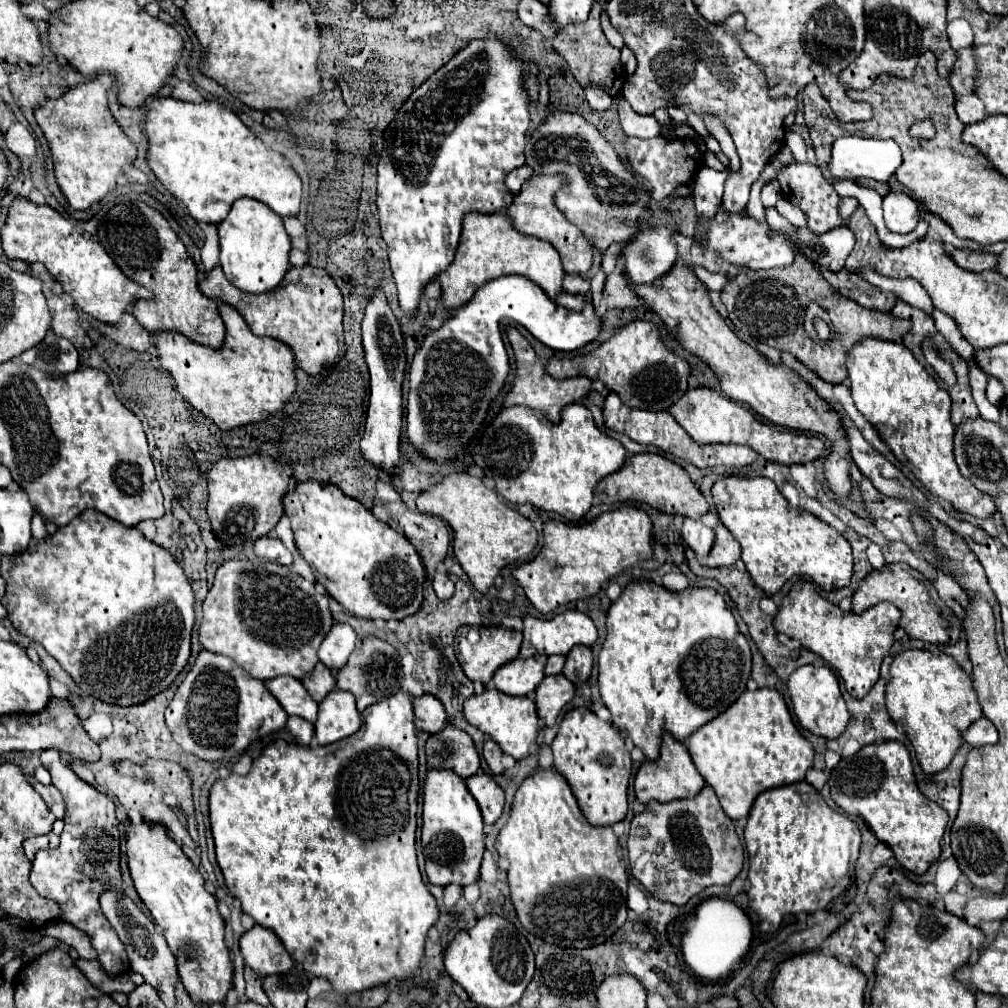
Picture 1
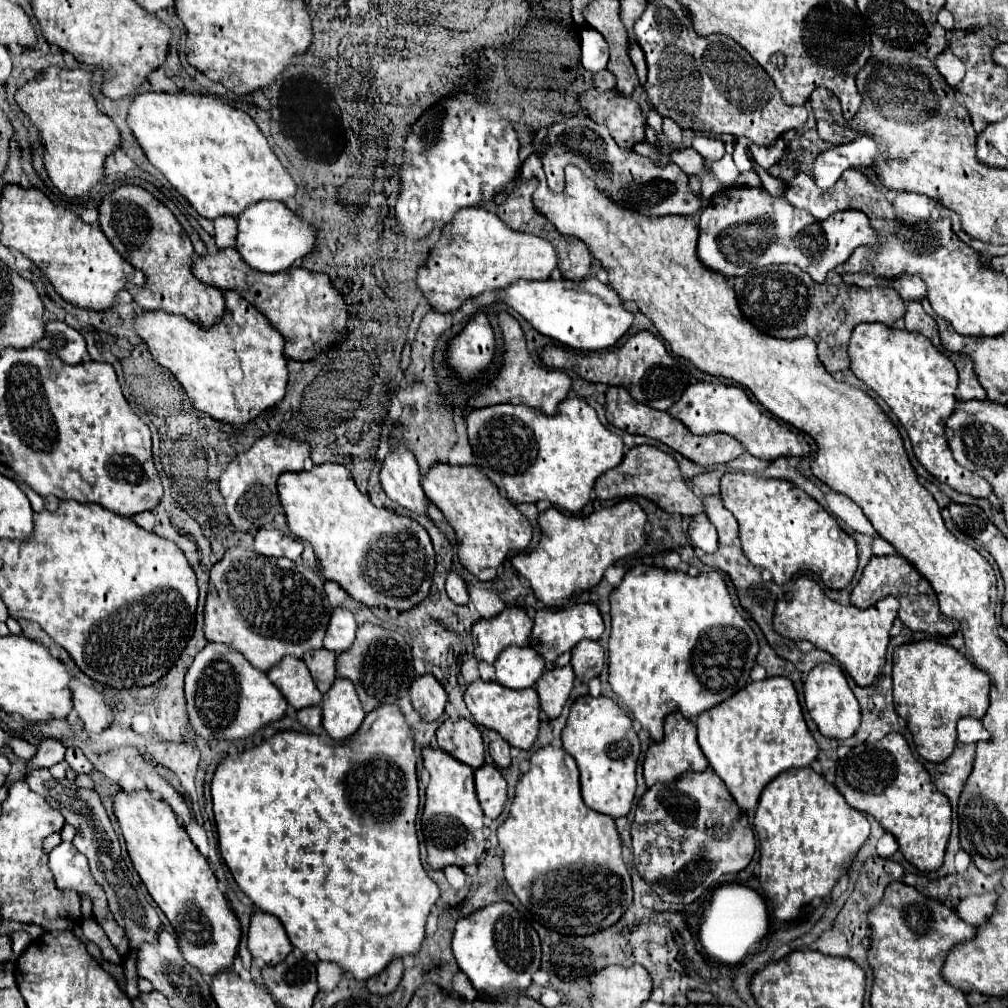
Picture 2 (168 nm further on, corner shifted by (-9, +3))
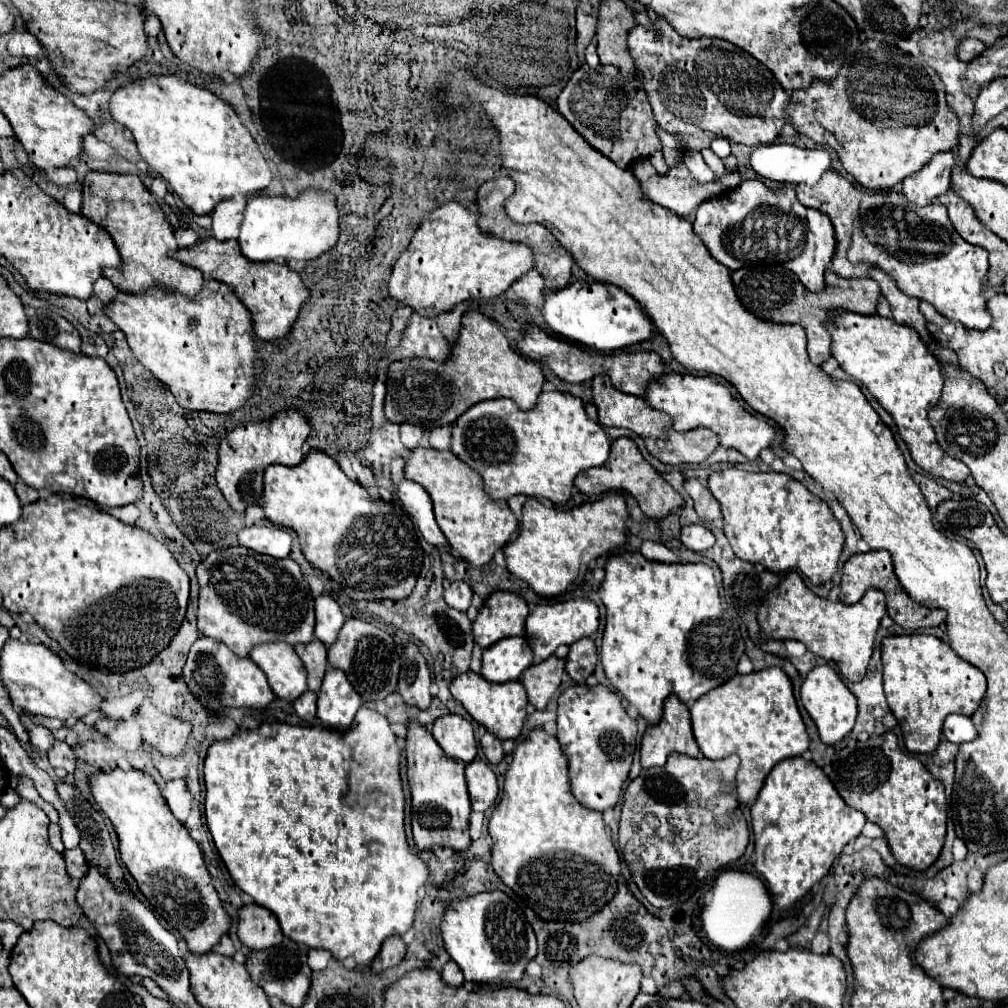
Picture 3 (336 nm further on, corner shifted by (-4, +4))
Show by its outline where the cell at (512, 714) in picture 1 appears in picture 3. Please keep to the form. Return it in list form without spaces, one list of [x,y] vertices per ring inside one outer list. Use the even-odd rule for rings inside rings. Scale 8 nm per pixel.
[[[468,670],[460,676],[456,676],[450,684],[452,696],[466,708],[466,712],[482,726],[486,726],[488,732],[498,736],[500,740],[516,740],[520,736],[524,718],[526,718],[526,690],[524,686],[516,682],[504,682],[504,684],[492,684],[478,676],[476,672]]]

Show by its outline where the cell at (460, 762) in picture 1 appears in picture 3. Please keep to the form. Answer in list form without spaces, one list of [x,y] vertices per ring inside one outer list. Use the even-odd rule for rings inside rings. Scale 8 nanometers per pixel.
[[[456,714],[440,716],[434,726],[432,734],[446,756],[462,762],[472,762],[476,758],[476,740],[472,732],[472,724]]]

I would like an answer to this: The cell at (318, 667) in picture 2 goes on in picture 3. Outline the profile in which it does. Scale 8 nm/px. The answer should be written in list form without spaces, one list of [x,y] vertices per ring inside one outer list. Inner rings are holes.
[[[314,638],[312,642],[304,644],[304,646],[296,646],[296,652],[300,656],[300,660],[304,662],[306,670],[308,670],[308,688],[312,692],[318,692],[322,686],[322,678],[328,670],[328,650],[326,646]]]

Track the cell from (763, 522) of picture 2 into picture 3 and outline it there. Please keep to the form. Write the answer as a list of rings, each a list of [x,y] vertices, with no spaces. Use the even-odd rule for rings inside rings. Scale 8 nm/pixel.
[[[728,468],[710,474],[708,490],[722,506],[724,534],[738,558],[752,564],[760,562],[770,572],[788,572],[798,570],[800,566],[800,574],[804,574],[812,584],[824,584],[834,576],[844,546],[842,528],[828,504],[814,496],[802,482],[780,472],[746,472],[740,468]]]

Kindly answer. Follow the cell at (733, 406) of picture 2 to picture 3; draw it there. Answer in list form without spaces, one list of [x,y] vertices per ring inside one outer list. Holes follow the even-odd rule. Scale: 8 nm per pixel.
[[[668,372],[668,374],[660,376],[658,382],[652,382],[652,386],[648,388],[648,394],[644,398],[652,408],[662,410],[672,418],[674,430],[686,432],[686,430],[692,430],[698,426],[710,428],[714,434],[718,434],[718,440],[722,446],[742,452],[748,460],[756,460],[760,450],[768,448],[776,436],[774,428],[766,420],[760,420],[754,414],[746,412],[738,404],[738,400],[732,398],[732,394],[726,386],[714,382],[708,376]]]

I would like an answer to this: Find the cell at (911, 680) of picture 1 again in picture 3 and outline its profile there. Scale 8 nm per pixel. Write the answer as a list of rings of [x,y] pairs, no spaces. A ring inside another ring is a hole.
[[[928,634],[886,636],[882,640],[884,692],[894,712],[908,752],[930,754],[942,738],[942,722],[948,714],[972,714],[984,698],[984,674],[962,660],[946,642]]]

